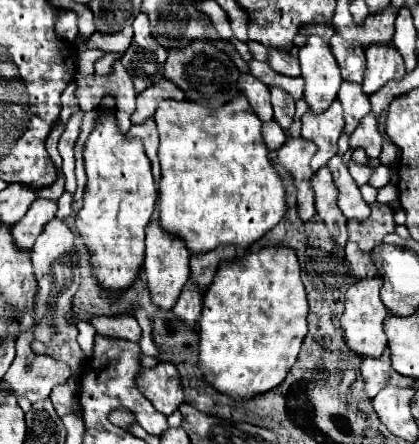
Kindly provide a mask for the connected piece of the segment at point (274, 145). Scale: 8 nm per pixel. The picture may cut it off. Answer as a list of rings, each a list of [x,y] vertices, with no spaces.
[[[269,121],[269,123],[263,125],[263,141],[265,141],[269,151],[279,151],[285,143],[285,131],[281,131],[277,127],[277,123]]]

